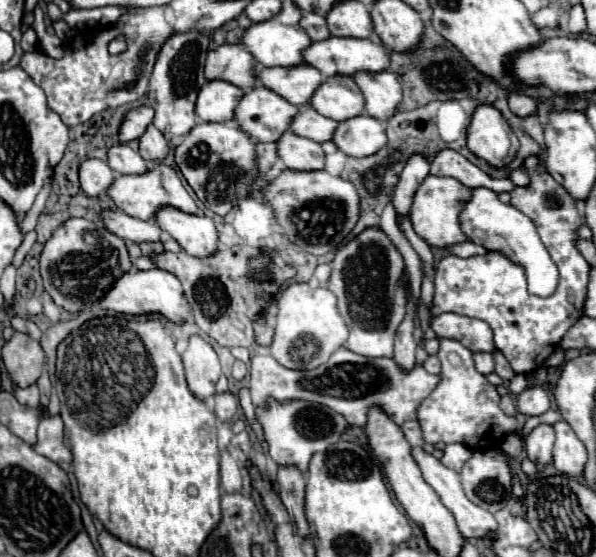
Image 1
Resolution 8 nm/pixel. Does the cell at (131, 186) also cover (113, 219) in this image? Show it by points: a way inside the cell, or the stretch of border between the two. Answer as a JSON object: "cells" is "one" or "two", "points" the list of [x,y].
{"cells":"two","points":[[117,209],[123,210],[124,212],[126,212],[126,214],[129,214],[134,218],[139,218],[140,220],[153,220]]}

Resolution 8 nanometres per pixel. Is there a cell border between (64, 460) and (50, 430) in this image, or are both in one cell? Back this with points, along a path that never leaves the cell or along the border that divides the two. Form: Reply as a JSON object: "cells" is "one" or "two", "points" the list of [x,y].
{"cells":"one","points":[[59,445]]}

